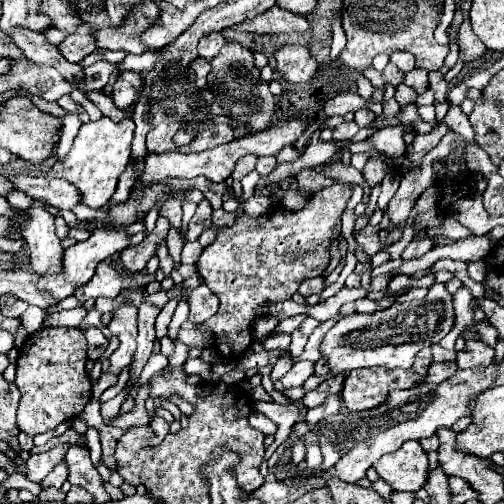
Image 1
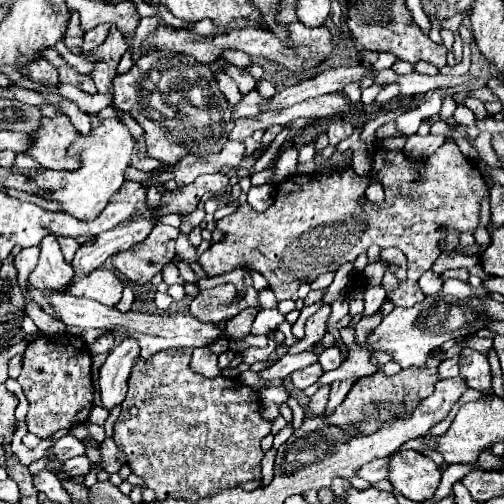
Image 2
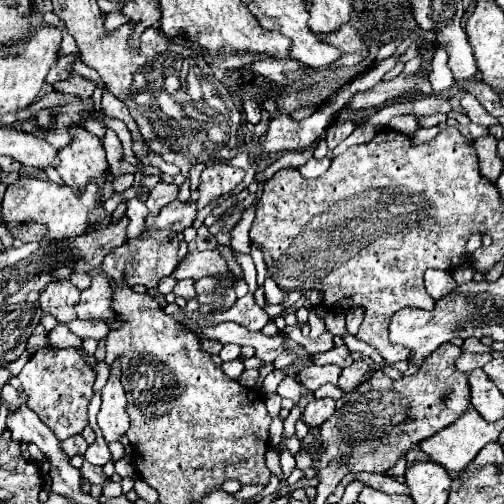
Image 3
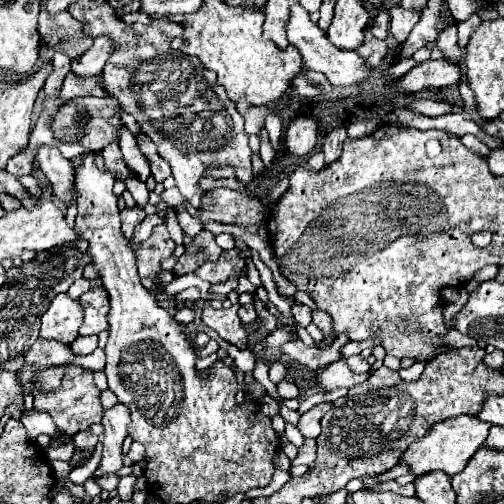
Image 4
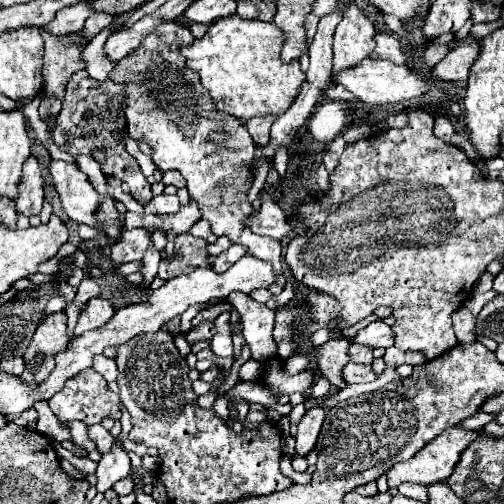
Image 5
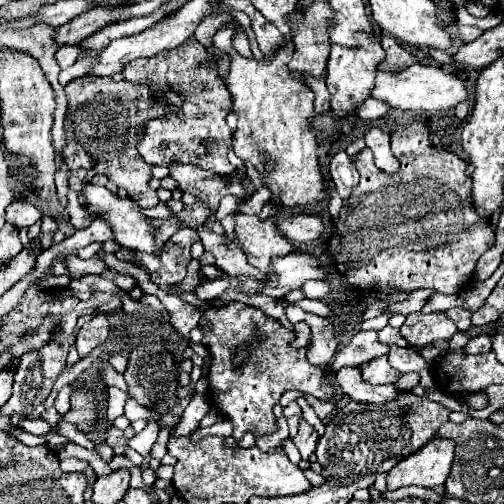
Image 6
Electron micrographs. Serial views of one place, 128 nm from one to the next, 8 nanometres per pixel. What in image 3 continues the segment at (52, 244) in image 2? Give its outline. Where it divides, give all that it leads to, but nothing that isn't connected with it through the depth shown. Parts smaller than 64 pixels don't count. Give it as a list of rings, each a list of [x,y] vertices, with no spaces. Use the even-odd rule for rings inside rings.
[[[52,280],[40,292],[40,308],[64,324],[76,318],[74,304],[78,302],[78,298],[80,290],[70,280]]]

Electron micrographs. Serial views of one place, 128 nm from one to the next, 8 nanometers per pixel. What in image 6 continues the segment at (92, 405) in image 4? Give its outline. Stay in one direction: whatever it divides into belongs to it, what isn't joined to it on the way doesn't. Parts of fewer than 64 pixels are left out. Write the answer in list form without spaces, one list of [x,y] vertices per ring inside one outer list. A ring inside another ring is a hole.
[[[128,398],[128,400],[126,400],[126,406],[124,406],[124,416],[126,416],[128,420],[140,420],[140,418],[150,416],[150,410],[144,408],[144,406],[140,406],[136,400]]]

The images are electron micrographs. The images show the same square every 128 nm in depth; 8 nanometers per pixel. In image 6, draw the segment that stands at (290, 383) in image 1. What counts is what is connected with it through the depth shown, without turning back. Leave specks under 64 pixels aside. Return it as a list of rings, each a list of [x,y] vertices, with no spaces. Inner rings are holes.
[[[380,356],[380,358],[372,358],[366,366],[362,366],[360,374],[362,374],[364,382],[368,382],[368,384],[390,384],[390,382],[394,382],[398,370],[394,370],[390,366],[388,356]]]

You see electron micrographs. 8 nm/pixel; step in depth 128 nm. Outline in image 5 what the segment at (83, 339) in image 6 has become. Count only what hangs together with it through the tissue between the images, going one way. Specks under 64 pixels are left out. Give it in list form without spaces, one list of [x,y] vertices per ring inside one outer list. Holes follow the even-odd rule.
[[[96,296],[96,298],[88,300],[86,308],[80,312],[74,334],[82,334],[84,330],[102,328],[112,316],[114,316],[114,306],[110,304],[110,300]]]

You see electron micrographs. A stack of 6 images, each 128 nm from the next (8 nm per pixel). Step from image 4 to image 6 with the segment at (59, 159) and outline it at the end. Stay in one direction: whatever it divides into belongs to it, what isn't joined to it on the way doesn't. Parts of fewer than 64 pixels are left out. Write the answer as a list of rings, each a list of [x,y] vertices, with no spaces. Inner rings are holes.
[[[84,182],[82,196],[86,198],[84,208],[88,210],[90,218],[98,218],[98,220],[108,222],[110,228],[112,228],[112,234],[114,234],[114,242],[116,242],[118,246],[132,248],[132,250],[154,252],[154,236],[152,236],[152,232],[148,230],[146,216],[140,214],[140,206],[138,206],[134,200],[130,200],[130,198],[120,198],[120,196],[112,194],[108,188],[96,186],[96,184],[92,184],[92,182]]]

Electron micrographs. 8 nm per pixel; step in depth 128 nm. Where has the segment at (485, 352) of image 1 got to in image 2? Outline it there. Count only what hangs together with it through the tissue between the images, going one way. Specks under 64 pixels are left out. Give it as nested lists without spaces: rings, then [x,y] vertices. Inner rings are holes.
[[[464,348],[460,352],[460,376],[468,382],[470,388],[486,390],[488,394],[492,394],[492,390],[490,390],[492,372],[490,372],[486,354],[472,350],[472,348]]]

